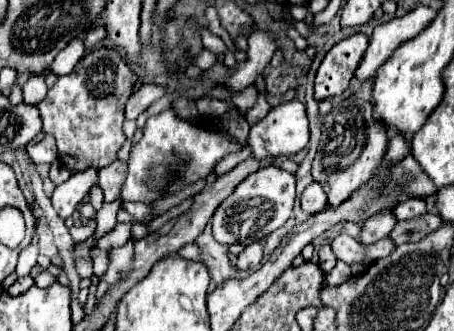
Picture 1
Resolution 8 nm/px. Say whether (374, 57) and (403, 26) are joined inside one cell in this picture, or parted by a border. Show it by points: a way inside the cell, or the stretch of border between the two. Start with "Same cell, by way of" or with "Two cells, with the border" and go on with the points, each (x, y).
Same cell, by way of (378, 57)

